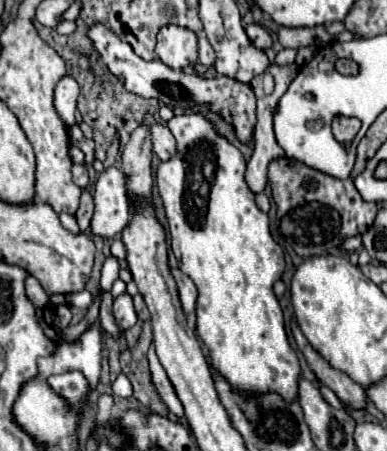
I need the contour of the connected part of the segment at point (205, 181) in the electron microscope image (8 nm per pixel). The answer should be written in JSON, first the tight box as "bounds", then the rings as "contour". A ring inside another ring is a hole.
{"bounds":[157,113,299,401],"contour":[[[189,113],[189,115],[175,115],[167,127],[171,129],[171,133],[177,139],[177,153],[169,159],[163,161],[157,175],[157,187],[159,187],[159,195],[165,207],[165,217],[167,217],[167,225],[169,225],[169,235],[171,235],[171,249],[173,255],[179,261],[179,269],[189,275],[193,279],[193,283],[197,285],[199,291],[199,299],[197,299],[197,335],[203,341],[203,345],[209,349],[209,359],[213,363],[213,367],[233,385],[233,389],[241,391],[243,395],[249,393],[265,393],[265,391],[275,391],[279,395],[283,395],[283,399],[293,401],[297,397],[297,381],[299,381],[299,359],[297,353],[291,349],[289,341],[287,341],[287,333],[285,333],[285,323],[283,323],[283,311],[279,307],[279,301],[273,293],[273,283],[283,275],[285,269],[285,259],[283,259],[283,251],[281,247],[273,241],[271,233],[269,233],[269,219],[263,211],[259,211],[257,203],[255,203],[255,195],[251,193],[251,189],[245,183],[245,159],[243,153],[229,141],[225,139],[213,125],[213,121],[209,121],[205,115],[201,113]],[[173,171],[179,171],[181,177],[173,177]]]}

